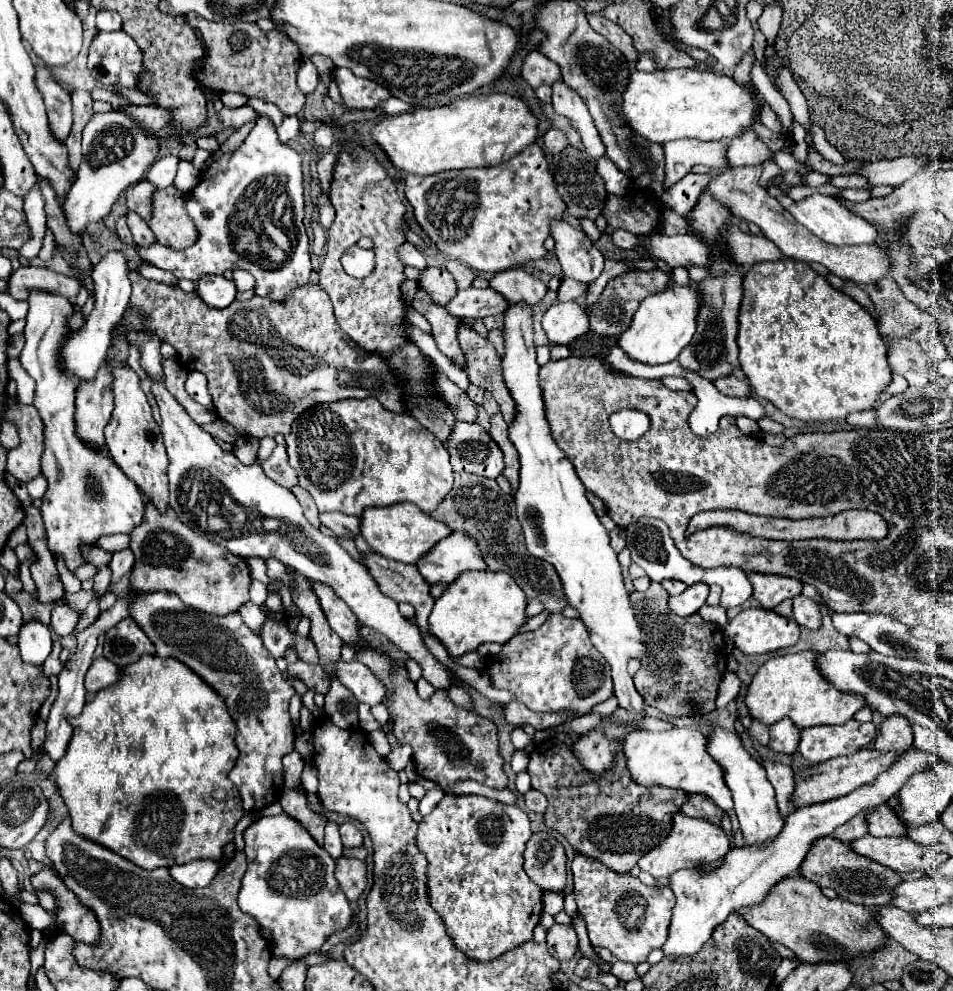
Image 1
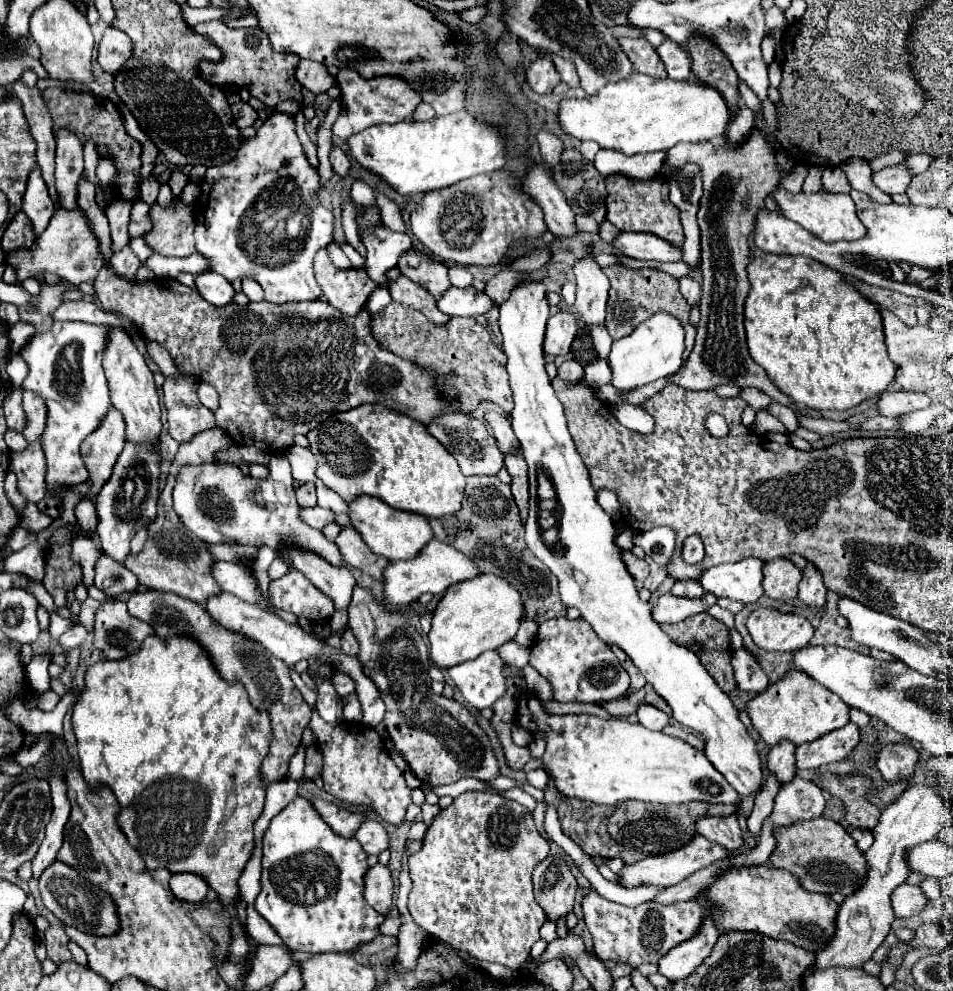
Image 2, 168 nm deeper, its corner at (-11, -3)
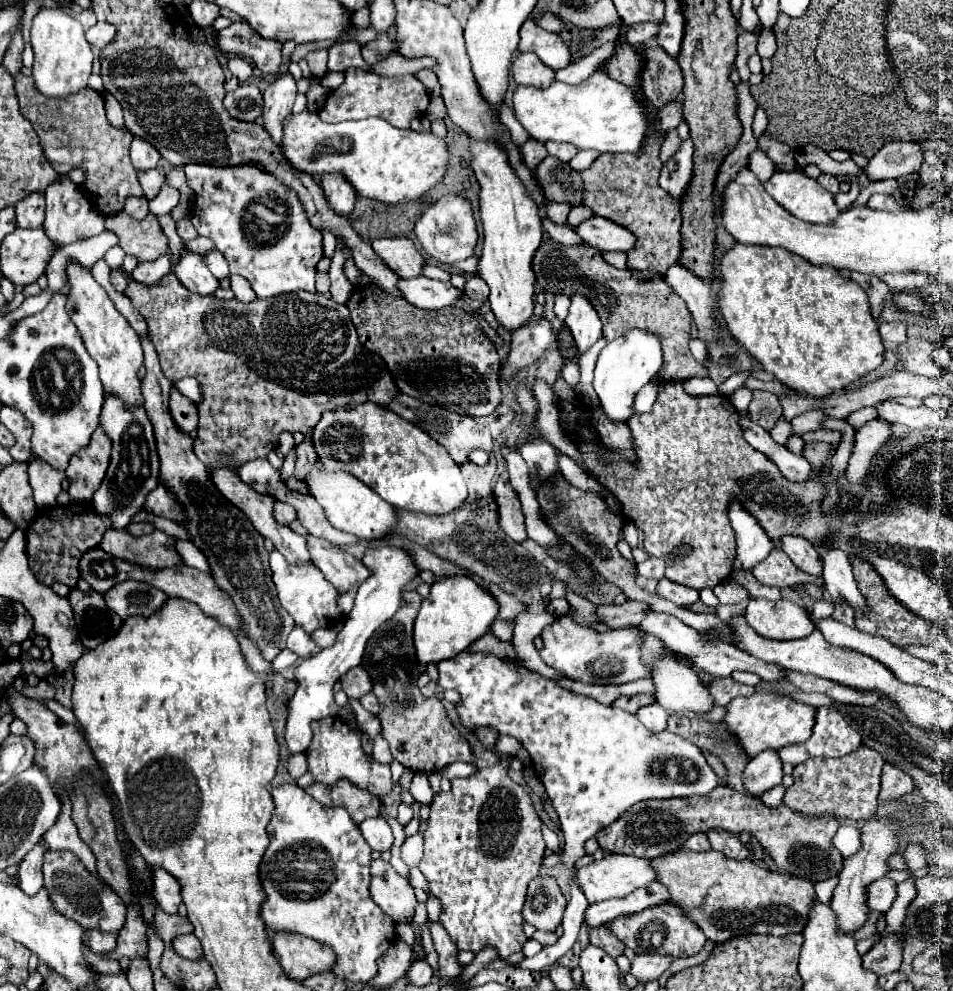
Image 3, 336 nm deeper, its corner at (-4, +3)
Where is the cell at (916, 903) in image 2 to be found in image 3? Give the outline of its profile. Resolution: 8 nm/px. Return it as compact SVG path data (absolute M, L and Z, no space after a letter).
M878 878L866 886L866 906L876 912L888 912L896 898L896 882Z

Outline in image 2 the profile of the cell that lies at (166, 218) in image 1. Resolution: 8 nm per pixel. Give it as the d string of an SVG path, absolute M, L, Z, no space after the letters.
M173 198L169 206L151 206L153 230L145 236L157 254L165 256L191 256L195 252L193 204Z

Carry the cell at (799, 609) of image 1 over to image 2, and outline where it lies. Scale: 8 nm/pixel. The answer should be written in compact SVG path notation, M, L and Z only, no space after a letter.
M807 564L807 570L799 584L797 600L801 600L809 610L821 610L825 606L825 594L827 588L823 584L823 578L819 576L819 572L815 572L815 568L811 568L811 564Z

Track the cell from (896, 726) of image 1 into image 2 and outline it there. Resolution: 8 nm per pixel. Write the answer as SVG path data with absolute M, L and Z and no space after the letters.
M887 744L881 748L877 758L877 768L885 780L911 778L919 752L911 744Z

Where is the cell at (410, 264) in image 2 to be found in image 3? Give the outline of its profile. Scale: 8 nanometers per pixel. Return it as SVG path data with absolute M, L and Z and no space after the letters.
M376 238L372 240L372 250L380 254L382 262L398 274L398 278L420 276L424 266L424 256L418 252L408 238Z

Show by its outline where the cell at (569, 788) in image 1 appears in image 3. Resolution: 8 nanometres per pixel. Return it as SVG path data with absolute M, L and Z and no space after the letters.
M720 784L706 796L638 802L636 806L626 810L612 826L600 830L596 838L602 850L616 854L634 854L640 858L656 858L678 852L694 832L708 832L716 828L728 830L732 834L748 832L762 844L762 848L772 856L780 870L798 878L820 882L838 876L842 870L842 854L832 846L832 838L838 826L838 820L832 816L798 818L798 814L788 810L788 806L772 810L764 806L760 798L736 792L730 786Z

